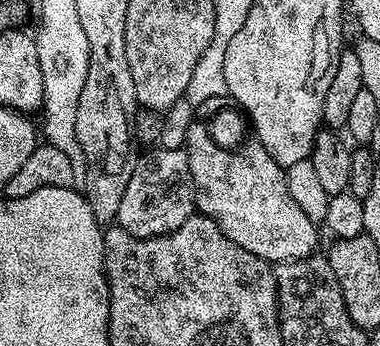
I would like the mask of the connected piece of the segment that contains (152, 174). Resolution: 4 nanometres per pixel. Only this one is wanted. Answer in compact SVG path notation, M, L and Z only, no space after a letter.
M158 145L147 151L150 151L147 155L146 152L139 154L136 165L132 169L132 177L128 181L128 186L124 188L124 197L120 201L120 213L116 220L117 226L132 233L132 237L141 239L160 237L180 229L180 225L184 225L184 221L188 221L188 217L196 211L194 184L191 182L190 166L185 150L181 147L168 149Z

